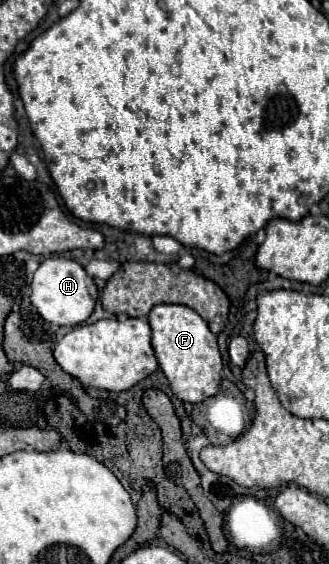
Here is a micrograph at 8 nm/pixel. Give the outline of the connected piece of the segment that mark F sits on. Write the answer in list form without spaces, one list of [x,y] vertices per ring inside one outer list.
[[[158,304],[150,310],[148,322],[152,326],[152,348],[174,396],[192,404],[214,396],[222,380],[222,356],[216,336],[210,332],[208,324],[198,316],[198,312],[182,304]]]

